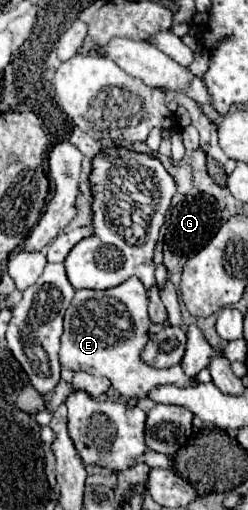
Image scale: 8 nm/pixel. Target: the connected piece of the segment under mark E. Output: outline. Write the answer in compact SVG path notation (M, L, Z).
M137 277L127 279L125 283L105 289L79 289L65 313L65 333L61 337L59 359L61 365L69 371L87 371L91 375L103 375L111 381L123 397L147 399L151 389L175 383L177 387L191 387L197 383L195 377L187 377L181 365L171 369L153 369L143 363L141 353L149 341L149 315L147 315L147 295L145 287Z

